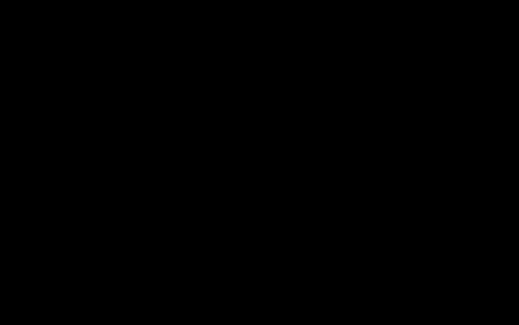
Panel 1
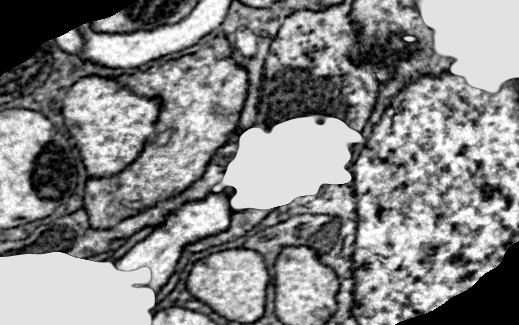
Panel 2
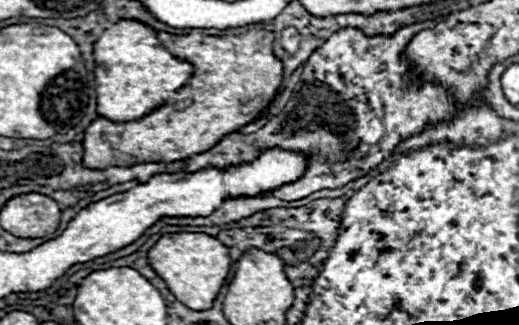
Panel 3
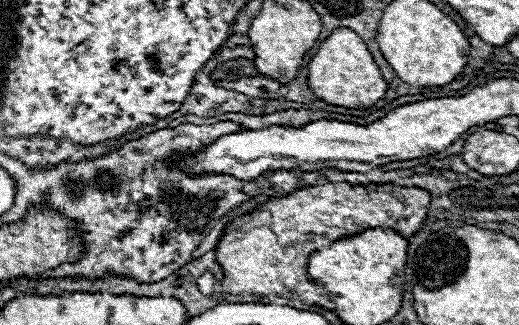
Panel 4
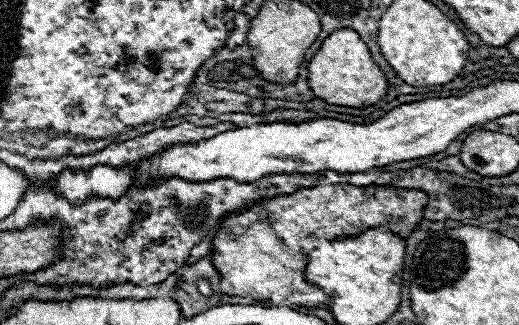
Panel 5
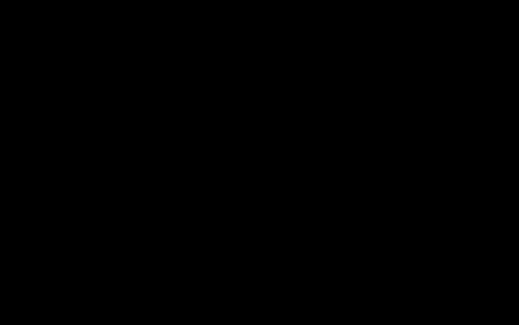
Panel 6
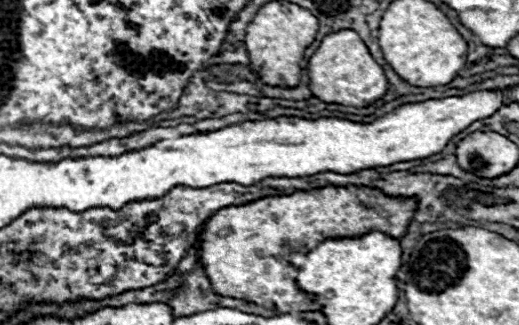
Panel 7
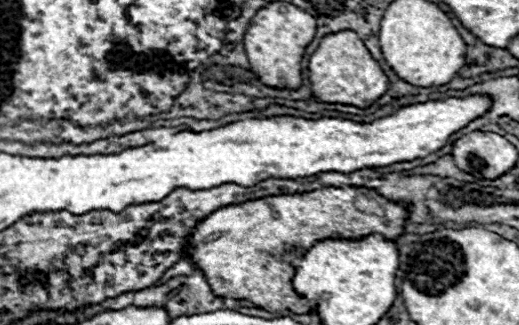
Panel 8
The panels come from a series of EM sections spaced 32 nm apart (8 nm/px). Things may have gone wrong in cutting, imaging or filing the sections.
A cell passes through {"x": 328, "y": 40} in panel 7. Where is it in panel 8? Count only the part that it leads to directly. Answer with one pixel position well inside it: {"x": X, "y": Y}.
{"x": 342, "y": 72}

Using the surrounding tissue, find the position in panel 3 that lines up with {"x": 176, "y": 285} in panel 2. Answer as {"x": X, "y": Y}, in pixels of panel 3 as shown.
{"x": 139, "y": 248}

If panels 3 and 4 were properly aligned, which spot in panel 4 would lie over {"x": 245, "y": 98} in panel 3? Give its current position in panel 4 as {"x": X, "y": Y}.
{"x": 262, "y": 228}

